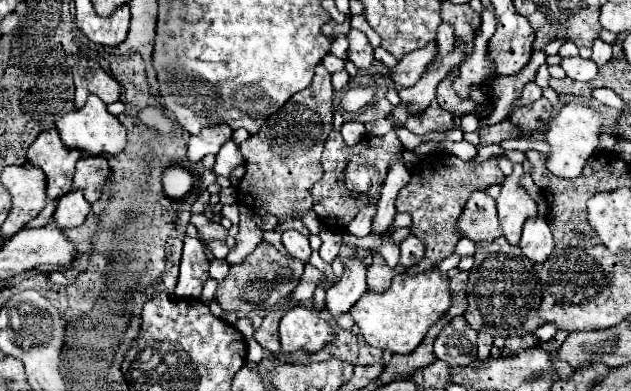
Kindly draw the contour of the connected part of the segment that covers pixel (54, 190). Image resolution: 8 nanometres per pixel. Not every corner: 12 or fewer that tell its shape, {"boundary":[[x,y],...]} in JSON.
{"boundary":[[44,130],[26,152],[46,174],[46,196],[70,192],[80,150]]}

